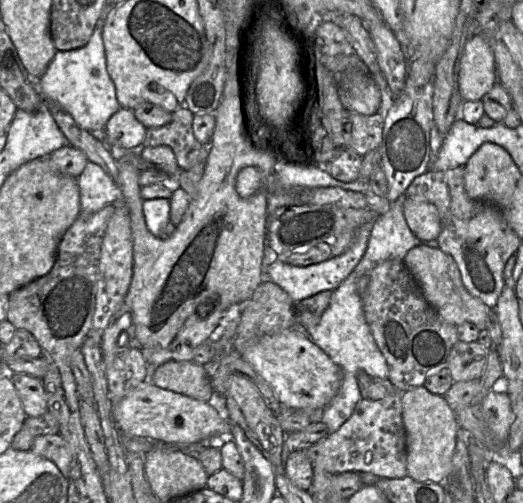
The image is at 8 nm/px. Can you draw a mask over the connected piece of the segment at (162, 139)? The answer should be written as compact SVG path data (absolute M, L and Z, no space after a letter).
M185 105L172 113L171 121L160 127L147 128L143 147L166 145L170 147L181 170L191 168L201 157L205 147L193 132L192 113Z

